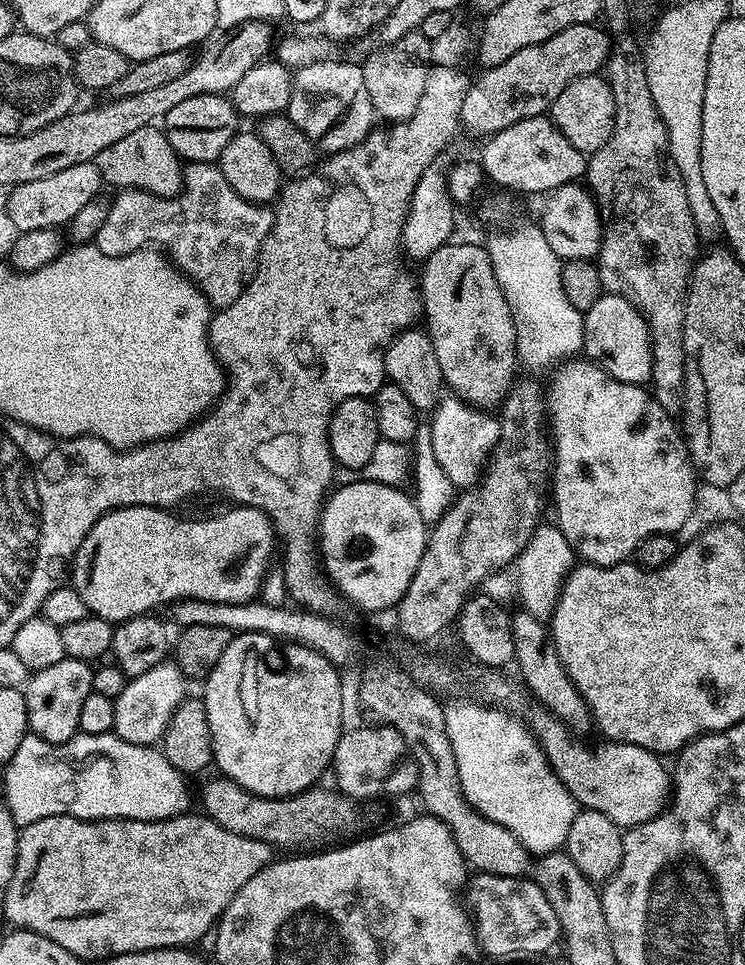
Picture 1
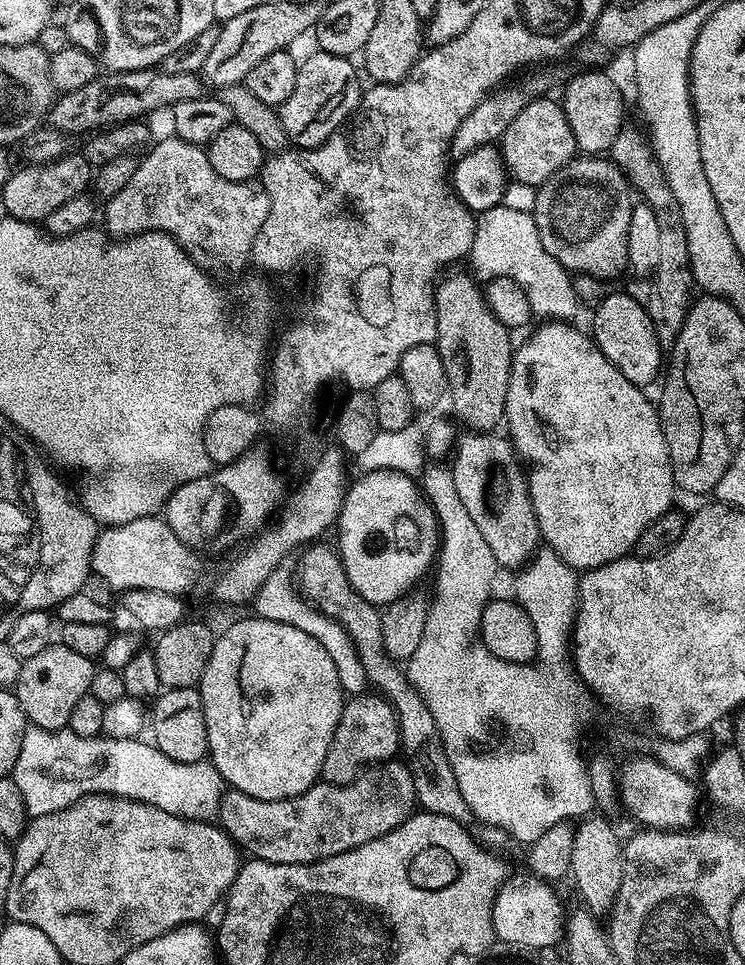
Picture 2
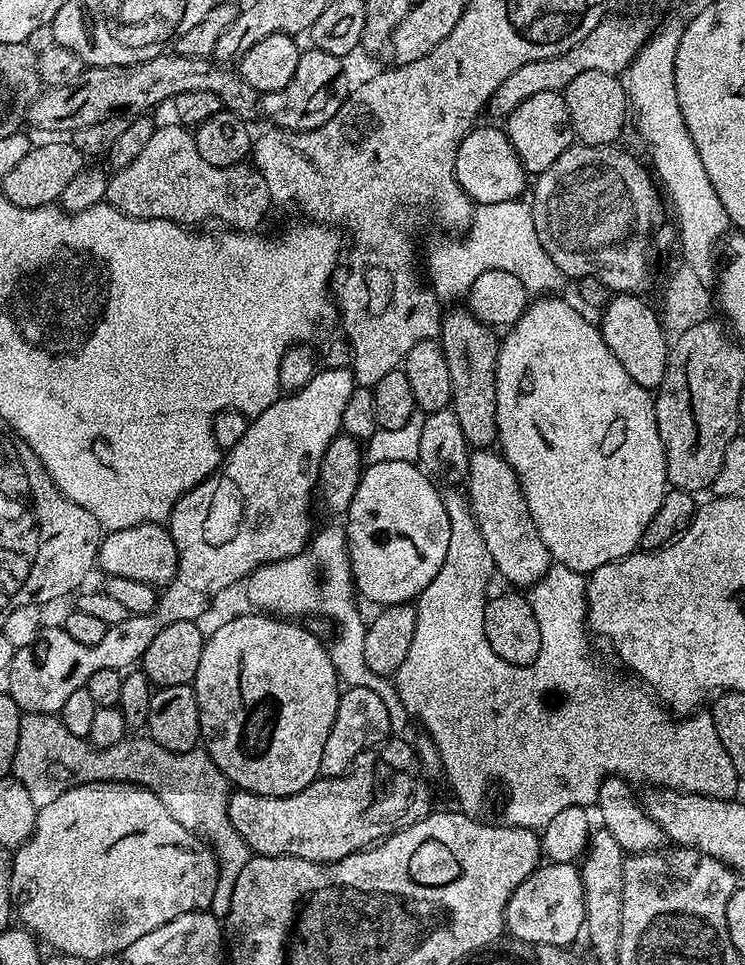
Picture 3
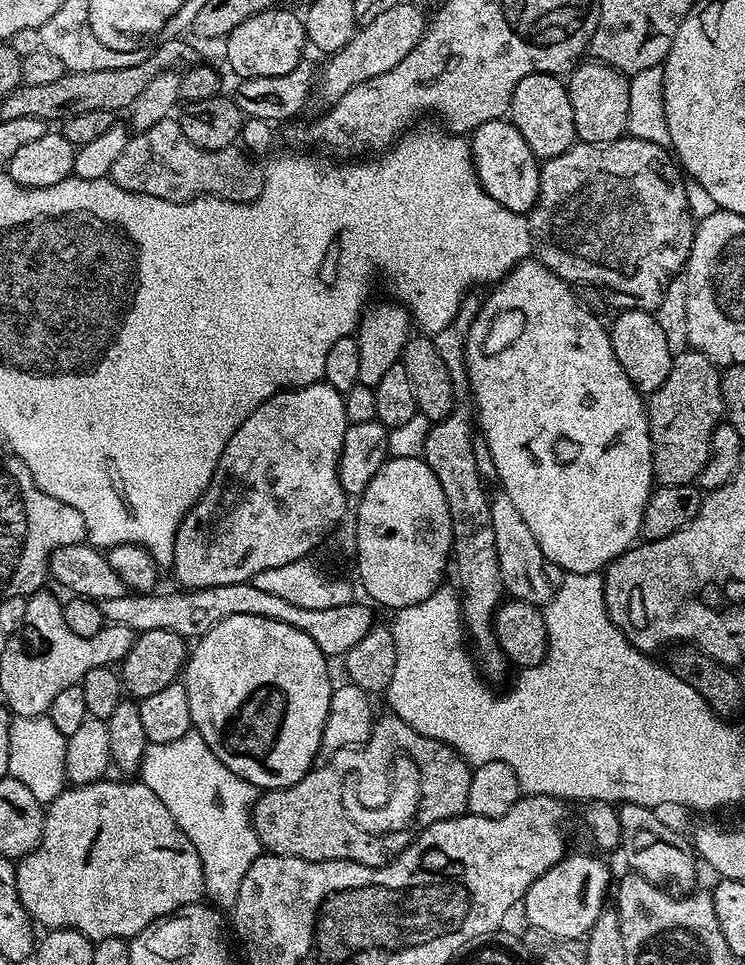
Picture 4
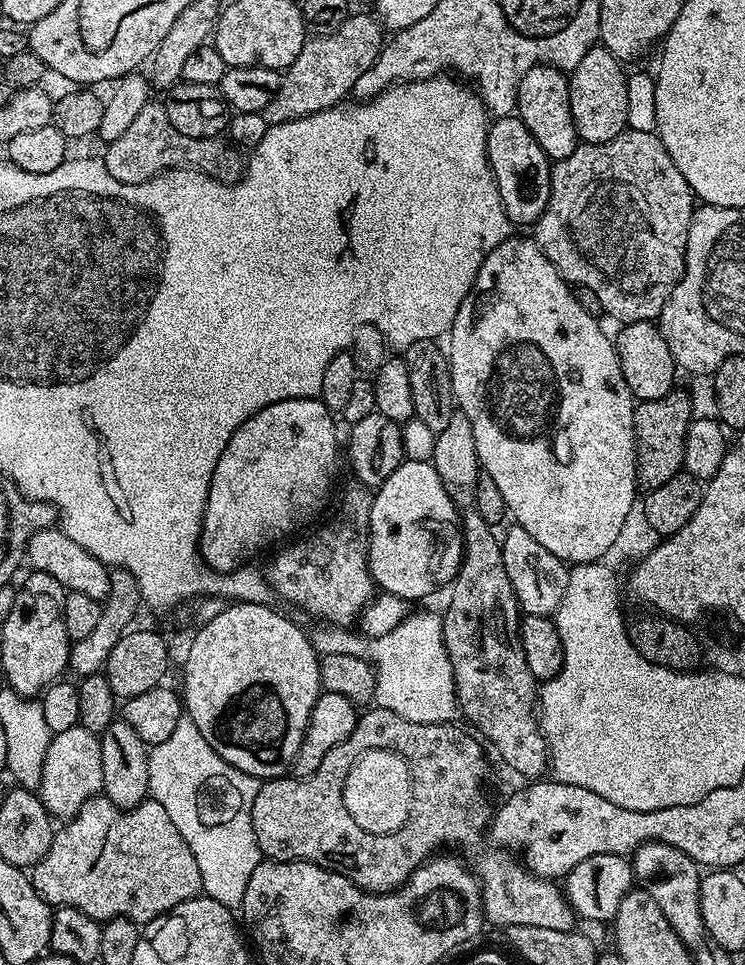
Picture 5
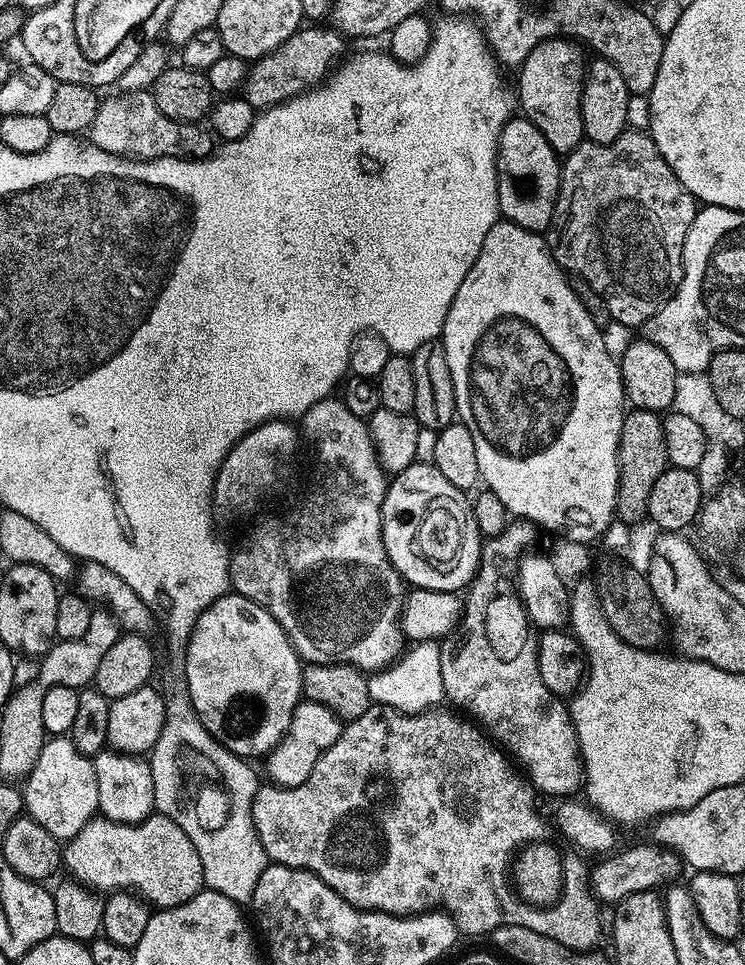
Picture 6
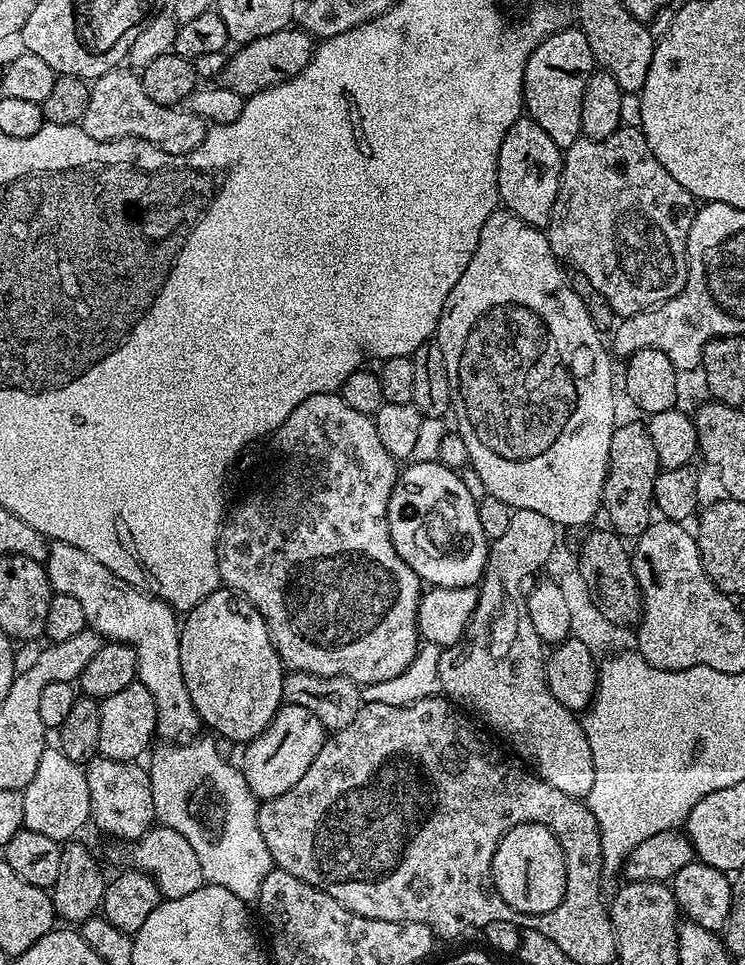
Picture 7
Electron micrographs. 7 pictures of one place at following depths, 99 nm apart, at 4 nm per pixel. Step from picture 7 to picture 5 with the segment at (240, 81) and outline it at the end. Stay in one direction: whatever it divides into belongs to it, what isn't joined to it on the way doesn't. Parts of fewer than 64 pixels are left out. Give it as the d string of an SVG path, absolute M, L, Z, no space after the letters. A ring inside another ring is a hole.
M349 14L346 22L334 30L334 34L305 39L302 50L298 50L298 58L294 58L292 65L283 73L280 88L273 93L269 104L262 111L265 122L269 126L290 122L341 103L351 93L358 78L362 78L362 74L374 66L385 43L385 29L372 14Z

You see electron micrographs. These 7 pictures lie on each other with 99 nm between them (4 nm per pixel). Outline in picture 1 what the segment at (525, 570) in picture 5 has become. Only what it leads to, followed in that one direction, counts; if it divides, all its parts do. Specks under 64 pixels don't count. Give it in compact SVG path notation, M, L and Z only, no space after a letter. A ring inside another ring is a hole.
M459 398L451 399L441 399L430 420L434 434L434 454L438 457L442 470L446 470L450 482L457 489L468 490L481 479L492 449L500 441L500 422L487 411L473 408Z

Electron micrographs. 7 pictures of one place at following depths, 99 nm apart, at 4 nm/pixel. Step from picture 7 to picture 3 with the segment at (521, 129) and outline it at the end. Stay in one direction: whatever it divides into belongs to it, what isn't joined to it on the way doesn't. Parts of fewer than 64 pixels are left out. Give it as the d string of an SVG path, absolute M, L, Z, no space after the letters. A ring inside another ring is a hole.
M473 126L462 138L456 155L456 181L460 189L471 199L473 205L493 204L507 200L520 200L525 195L524 179L526 173L507 131L500 128L480 128Z

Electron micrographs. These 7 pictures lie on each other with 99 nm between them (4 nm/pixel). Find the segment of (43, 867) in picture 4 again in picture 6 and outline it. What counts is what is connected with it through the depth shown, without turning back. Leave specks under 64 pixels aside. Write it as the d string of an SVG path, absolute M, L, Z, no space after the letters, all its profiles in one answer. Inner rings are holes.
M153 814L140 824L119 824L113 820L93 818L74 839L67 841L62 848L62 864L73 881L100 894L128 892L147 902L153 909L173 908L198 894L205 887L202 858L194 850L194 842L186 838L182 826L170 818Z

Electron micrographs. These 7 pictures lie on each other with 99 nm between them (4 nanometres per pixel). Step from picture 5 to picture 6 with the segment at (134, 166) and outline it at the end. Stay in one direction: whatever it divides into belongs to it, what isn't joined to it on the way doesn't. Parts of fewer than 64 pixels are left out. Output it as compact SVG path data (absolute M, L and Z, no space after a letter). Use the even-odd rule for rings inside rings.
M151 91L117 94L101 103L98 114L90 129L91 143L106 150L112 156L122 156L129 160L157 160L163 156L181 158L203 158L214 151L214 136L207 127L199 123L180 124L166 118L154 102Z

